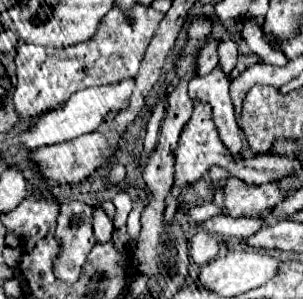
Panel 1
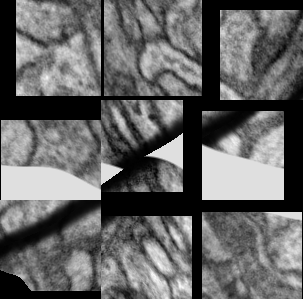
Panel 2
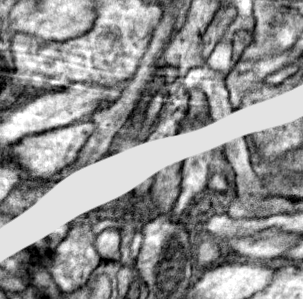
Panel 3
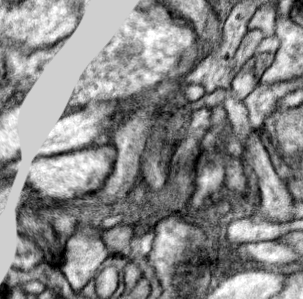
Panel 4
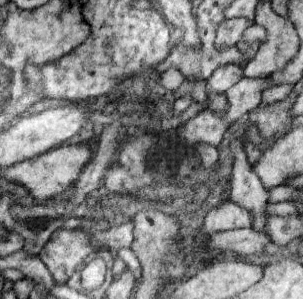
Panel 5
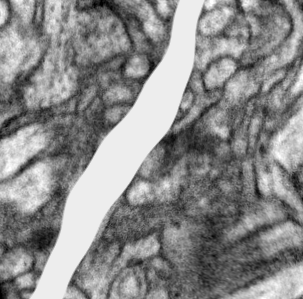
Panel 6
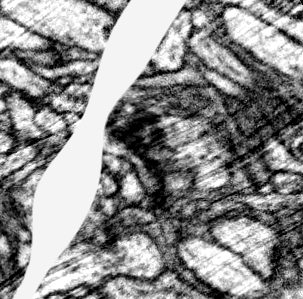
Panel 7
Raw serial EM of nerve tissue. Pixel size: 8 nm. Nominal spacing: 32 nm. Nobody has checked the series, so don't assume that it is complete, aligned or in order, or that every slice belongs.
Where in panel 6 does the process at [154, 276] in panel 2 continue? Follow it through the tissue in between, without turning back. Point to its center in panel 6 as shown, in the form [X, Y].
[95, 283]

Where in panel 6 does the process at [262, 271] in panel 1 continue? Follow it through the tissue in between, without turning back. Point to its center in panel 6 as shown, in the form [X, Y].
[272, 296]

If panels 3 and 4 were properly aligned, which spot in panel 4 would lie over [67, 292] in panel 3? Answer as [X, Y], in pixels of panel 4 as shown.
[78, 288]

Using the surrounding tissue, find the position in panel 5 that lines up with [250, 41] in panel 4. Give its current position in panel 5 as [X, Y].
[229, 29]

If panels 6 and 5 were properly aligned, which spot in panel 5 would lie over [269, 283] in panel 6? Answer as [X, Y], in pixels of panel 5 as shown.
[203, 279]

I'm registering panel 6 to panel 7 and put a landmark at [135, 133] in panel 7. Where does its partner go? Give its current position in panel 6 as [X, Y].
[202, 132]

